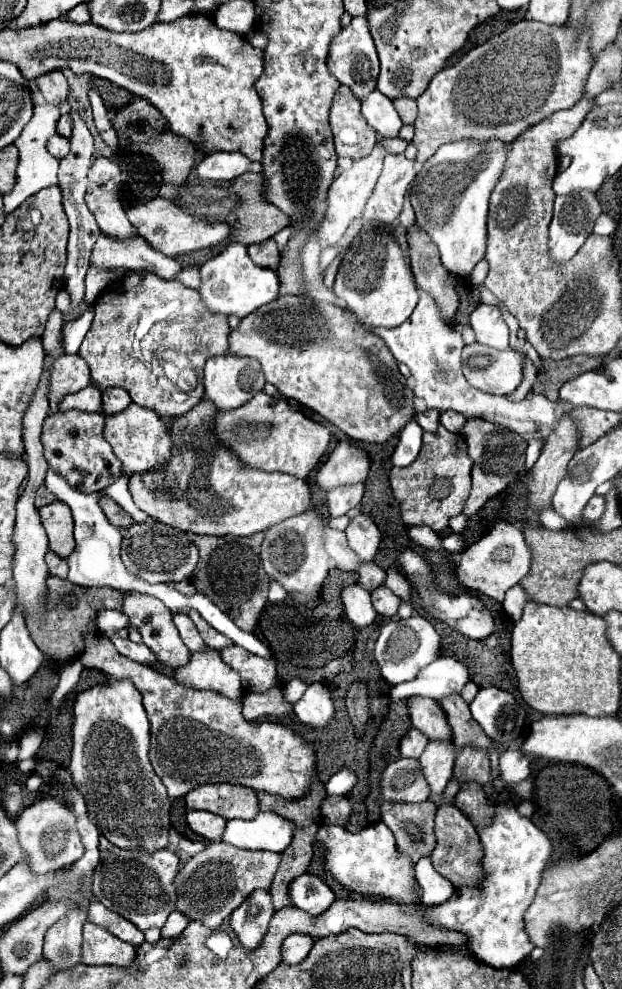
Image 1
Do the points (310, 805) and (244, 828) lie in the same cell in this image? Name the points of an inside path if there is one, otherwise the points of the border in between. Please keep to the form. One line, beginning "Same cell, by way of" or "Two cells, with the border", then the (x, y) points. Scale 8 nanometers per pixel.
Two cells, with the border (259, 812), (273, 811), (294, 824), (292, 842), (281, 854)

